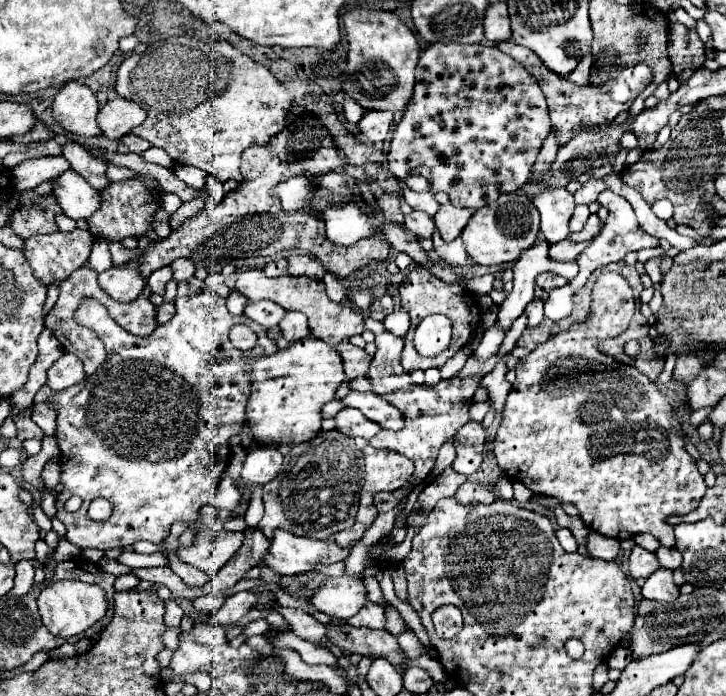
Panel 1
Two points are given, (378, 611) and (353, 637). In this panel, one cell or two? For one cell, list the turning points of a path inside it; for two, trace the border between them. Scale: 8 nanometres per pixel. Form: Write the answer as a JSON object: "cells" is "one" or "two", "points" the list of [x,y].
{"cells":"two","points":[[347,621],[347,623],[350,626],[356,628],[366,627],[371,629],[384,629]]}

